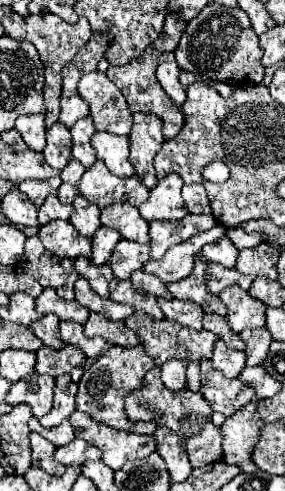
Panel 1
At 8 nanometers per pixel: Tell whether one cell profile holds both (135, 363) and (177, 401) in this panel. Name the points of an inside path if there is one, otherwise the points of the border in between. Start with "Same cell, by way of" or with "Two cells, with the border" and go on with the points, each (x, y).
Two cells, with the border (155, 365), (145, 377), (144, 387), (140, 391), (132, 392), (126, 398), (125, 410), (126, 415), (133, 422), (153, 422), (157, 427)

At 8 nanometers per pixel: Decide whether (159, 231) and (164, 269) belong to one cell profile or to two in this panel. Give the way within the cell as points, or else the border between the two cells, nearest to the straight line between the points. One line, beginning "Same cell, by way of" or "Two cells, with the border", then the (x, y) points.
Two cells, with the border (150, 259), (161, 260), (172, 246), (187, 242), (190, 238), (203, 234), (217, 225)

